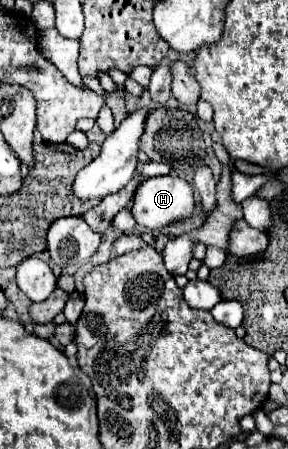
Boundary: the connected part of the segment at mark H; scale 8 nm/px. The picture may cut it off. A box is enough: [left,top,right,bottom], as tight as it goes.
[132,176,194,230]

